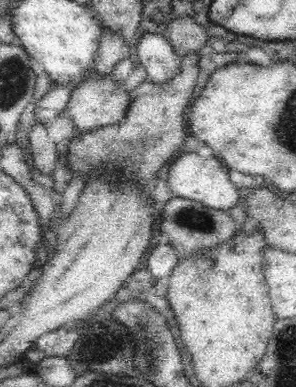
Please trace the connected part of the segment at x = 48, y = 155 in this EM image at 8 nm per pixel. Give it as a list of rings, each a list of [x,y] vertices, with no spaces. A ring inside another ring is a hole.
[[[37,122],[28,132],[33,164],[42,174],[51,175],[55,167],[58,150],[56,143],[49,137],[47,124]]]

